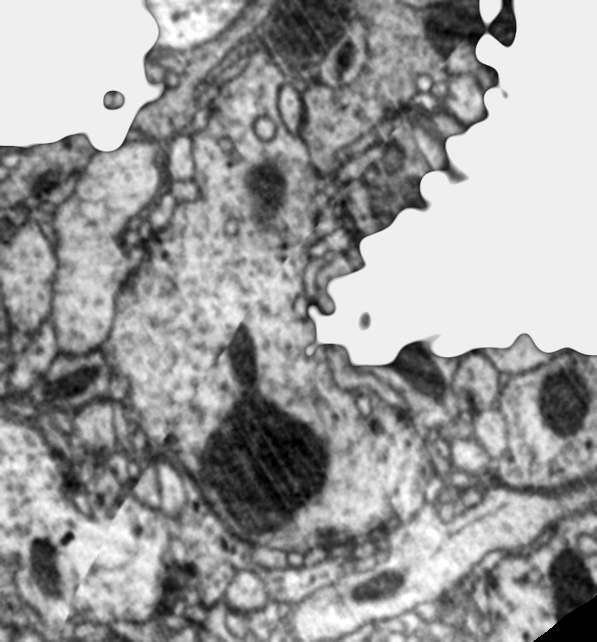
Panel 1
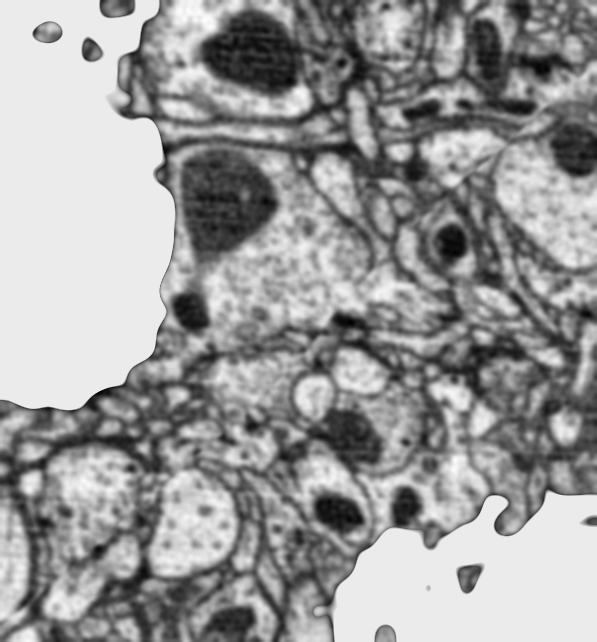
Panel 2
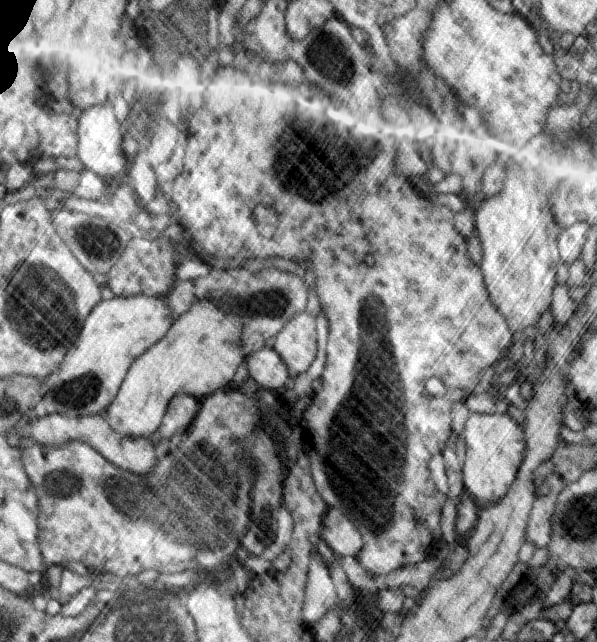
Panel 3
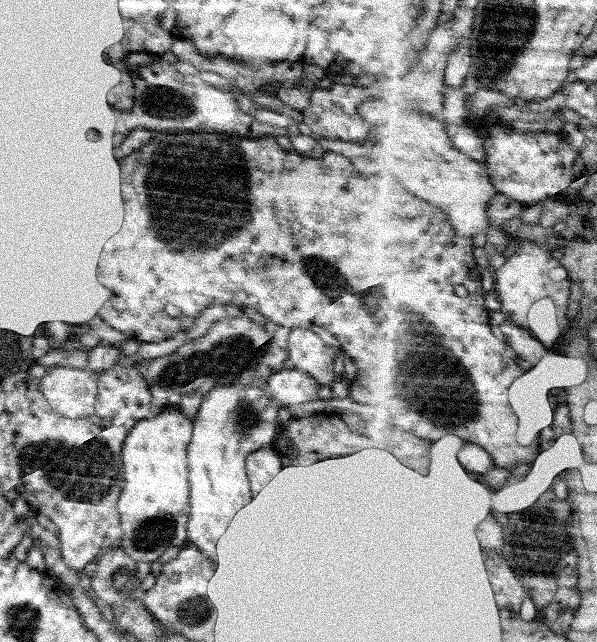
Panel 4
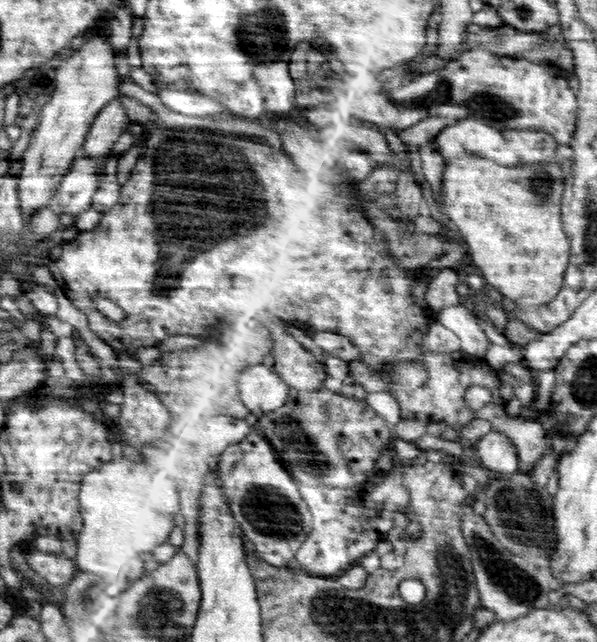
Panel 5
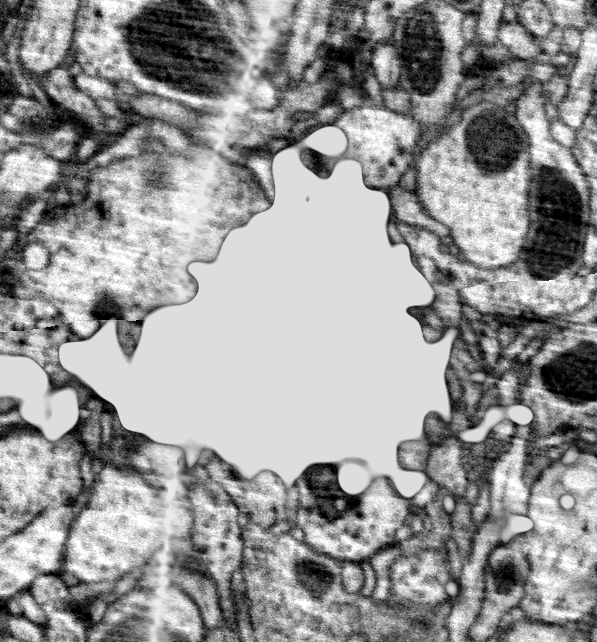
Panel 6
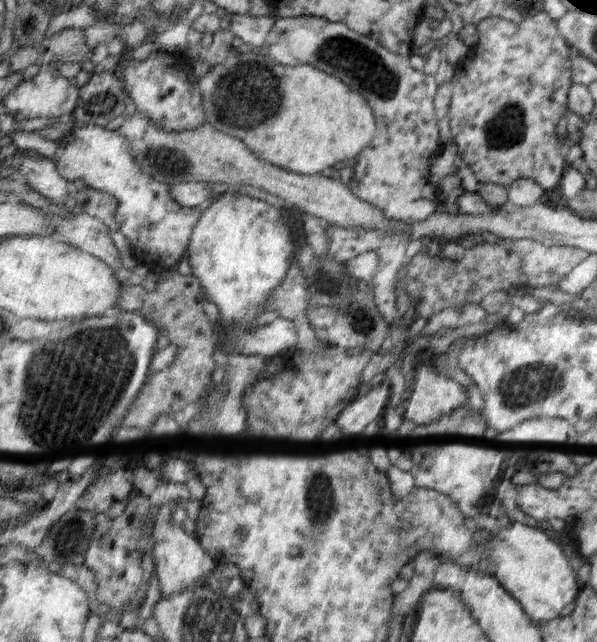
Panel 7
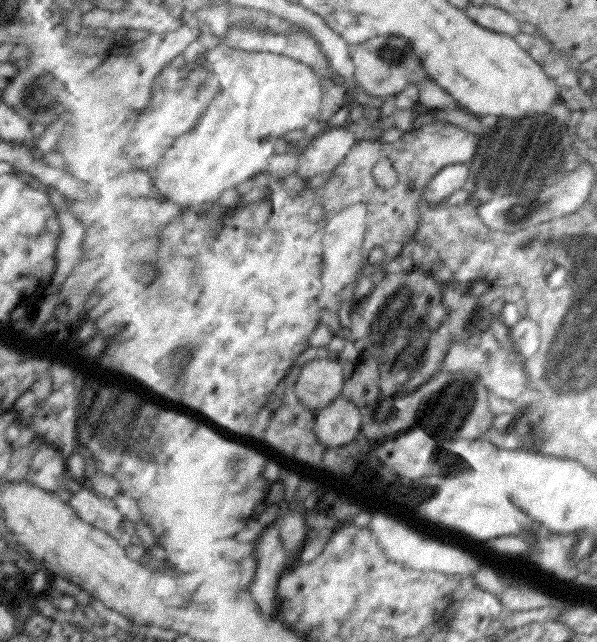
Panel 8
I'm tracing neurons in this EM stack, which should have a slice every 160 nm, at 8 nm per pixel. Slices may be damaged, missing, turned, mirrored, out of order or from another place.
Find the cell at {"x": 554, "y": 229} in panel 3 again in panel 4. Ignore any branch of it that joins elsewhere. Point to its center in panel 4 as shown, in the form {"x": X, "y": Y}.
{"x": 434, "y": 169}

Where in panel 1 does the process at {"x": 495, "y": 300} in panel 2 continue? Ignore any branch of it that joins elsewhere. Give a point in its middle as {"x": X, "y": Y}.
{"x": 179, "y": 164}

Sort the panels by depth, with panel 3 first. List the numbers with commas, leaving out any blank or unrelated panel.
3, 4, 1, 8, 5, 2, 6, 7

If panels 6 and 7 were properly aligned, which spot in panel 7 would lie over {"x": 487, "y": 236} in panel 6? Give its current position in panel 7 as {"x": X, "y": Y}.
{"x": 347, "y": 132}

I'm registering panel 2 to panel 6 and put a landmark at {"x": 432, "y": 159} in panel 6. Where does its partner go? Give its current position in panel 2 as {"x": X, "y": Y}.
{"x": 517, "y": 156}

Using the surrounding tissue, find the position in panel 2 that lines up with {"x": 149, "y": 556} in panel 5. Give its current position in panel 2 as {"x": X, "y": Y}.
{"x": 225, "y": 567}

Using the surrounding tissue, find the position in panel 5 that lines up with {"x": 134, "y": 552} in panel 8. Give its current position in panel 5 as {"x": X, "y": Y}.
{"x": 60, "y": 216}

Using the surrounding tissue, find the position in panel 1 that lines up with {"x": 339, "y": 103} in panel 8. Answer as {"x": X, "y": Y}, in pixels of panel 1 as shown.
{"x": 155, "y": 142}

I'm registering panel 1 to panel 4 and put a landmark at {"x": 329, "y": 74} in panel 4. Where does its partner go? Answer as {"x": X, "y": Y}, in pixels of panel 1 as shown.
{"x": 68, "y": 474}

